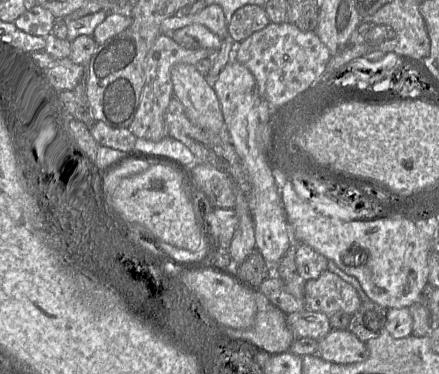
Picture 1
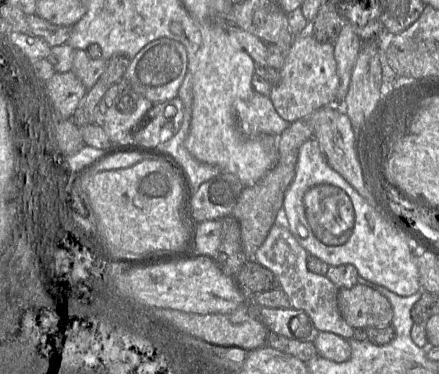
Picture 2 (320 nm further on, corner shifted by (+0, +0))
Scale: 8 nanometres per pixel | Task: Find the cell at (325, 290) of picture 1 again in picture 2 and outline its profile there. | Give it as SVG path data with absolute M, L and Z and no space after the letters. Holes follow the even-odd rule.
M362 284L338 288L338 311L355 328L382 328L391 325L393 311L385 296Z

